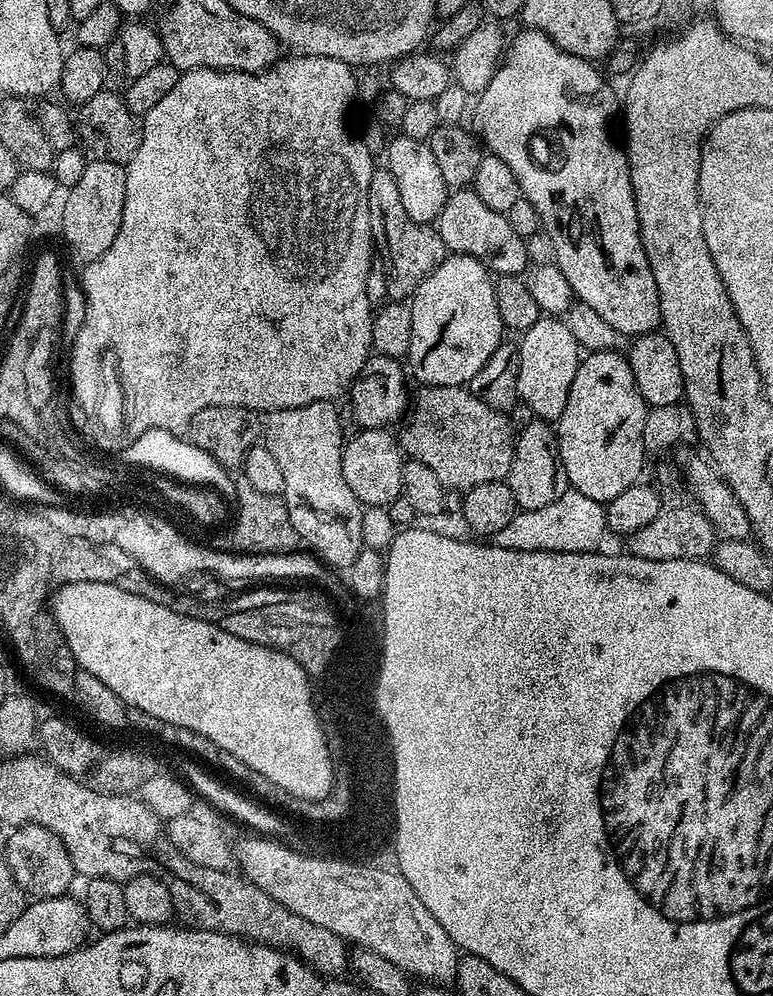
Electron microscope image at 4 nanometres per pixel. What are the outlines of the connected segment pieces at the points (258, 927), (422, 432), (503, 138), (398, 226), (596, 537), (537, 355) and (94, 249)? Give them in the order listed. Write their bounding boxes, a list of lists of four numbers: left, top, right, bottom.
[[160,854,350,978],[408,384,517,490],[474,27,660,337],[368,166,449,302],[494,490,606,552],[516,315,582,422],[60,158,125,260]]

